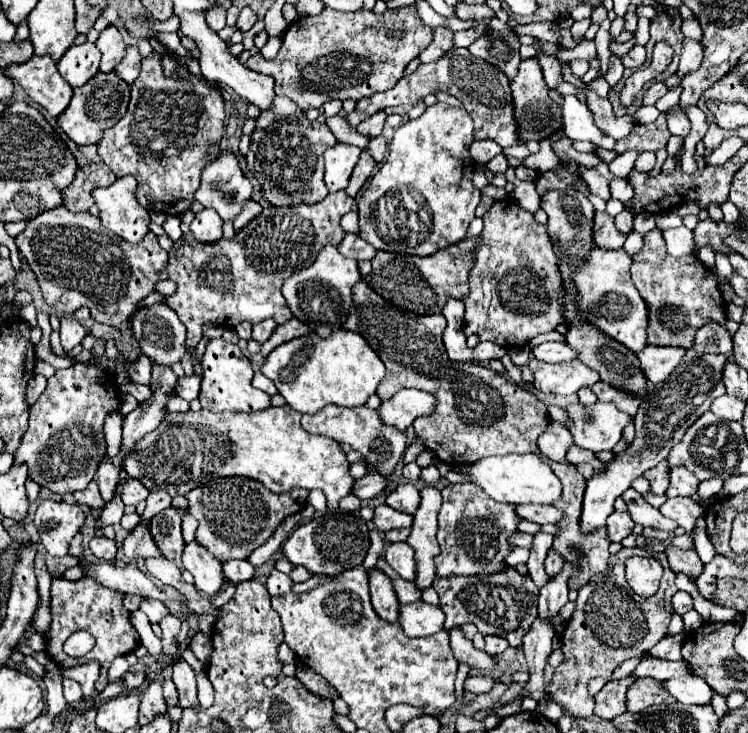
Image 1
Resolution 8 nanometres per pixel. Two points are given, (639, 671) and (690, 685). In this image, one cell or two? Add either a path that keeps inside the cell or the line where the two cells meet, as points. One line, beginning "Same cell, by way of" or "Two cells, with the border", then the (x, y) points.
Two cells, with the border (660, 682), (664, 680), (669, 680), (673, 677), (680, 677), (691, 673)

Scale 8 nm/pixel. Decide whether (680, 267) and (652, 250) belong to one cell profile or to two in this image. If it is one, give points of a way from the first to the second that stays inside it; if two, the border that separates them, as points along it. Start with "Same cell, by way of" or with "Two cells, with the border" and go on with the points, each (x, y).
Same cell, by way of (662, 267)

